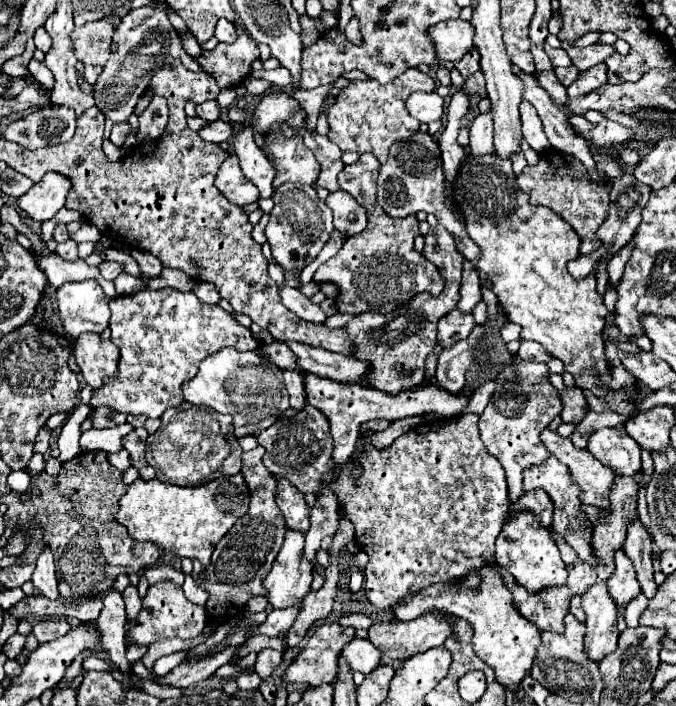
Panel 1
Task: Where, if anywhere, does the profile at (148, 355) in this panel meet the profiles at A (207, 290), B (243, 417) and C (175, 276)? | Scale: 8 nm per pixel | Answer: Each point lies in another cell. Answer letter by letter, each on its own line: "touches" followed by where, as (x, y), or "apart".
A: touches (202, 299)
B: touches (205, 358)
C: touches (168, 286)

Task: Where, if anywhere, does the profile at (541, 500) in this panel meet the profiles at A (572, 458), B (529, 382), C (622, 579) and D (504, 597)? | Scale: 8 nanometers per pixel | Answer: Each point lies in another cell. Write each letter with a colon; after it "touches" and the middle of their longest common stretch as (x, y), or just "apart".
A: apart
B: touches (517, 498)
C: apart
D: apart

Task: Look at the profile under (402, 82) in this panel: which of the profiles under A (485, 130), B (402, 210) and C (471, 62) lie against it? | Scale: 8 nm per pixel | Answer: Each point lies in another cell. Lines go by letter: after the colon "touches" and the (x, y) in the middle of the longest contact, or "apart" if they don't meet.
A: apart
B: touches (395, 142)
C: apart

